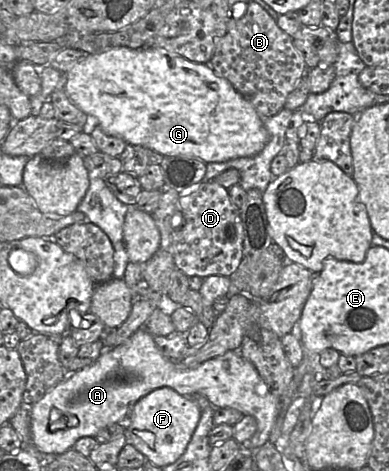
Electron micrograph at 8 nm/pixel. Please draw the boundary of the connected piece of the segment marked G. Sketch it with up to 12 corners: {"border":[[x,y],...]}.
{"border":[[86,54],[63,89],[105,133],[207,164],[269,133],[207,63]]}

